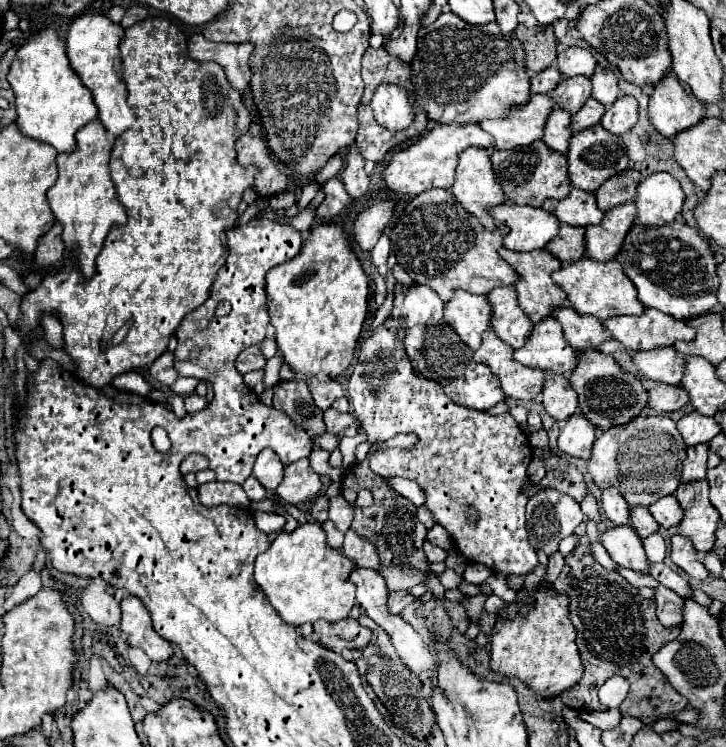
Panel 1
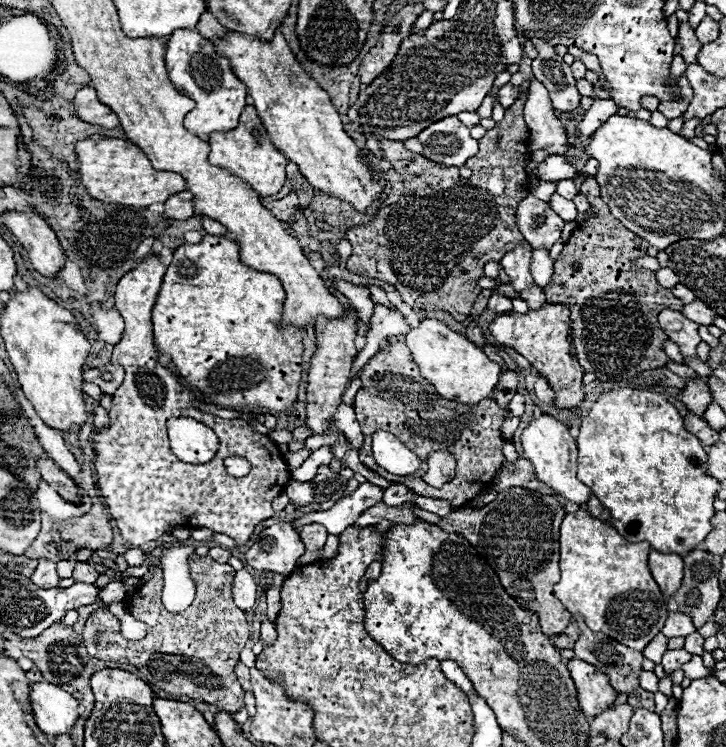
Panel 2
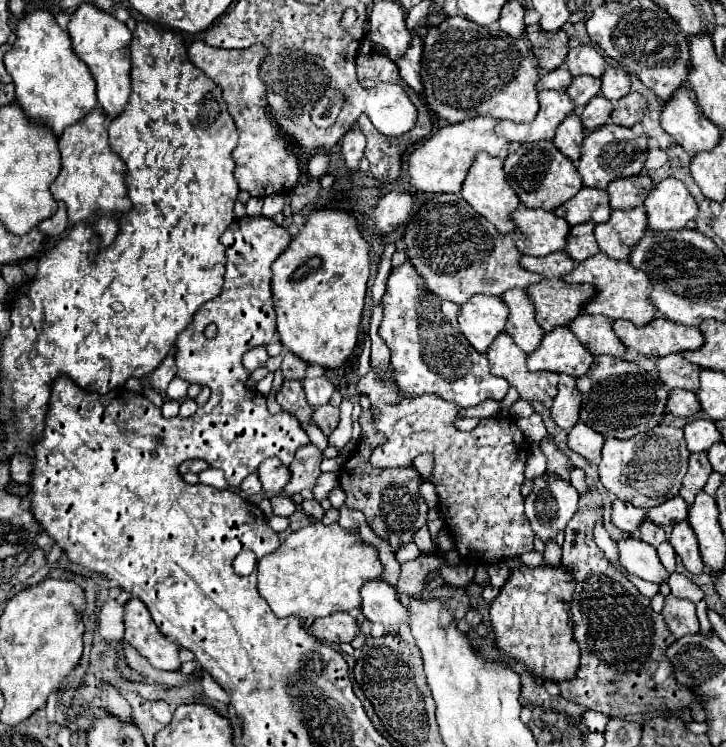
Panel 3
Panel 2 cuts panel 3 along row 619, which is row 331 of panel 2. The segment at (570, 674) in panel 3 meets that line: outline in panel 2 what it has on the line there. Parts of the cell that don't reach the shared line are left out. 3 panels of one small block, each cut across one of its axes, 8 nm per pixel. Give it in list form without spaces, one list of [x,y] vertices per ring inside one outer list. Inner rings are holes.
[[[544,304],[540,310],[530,310],[528,314],[498,314],[494,322],[490,324],[490,334],[494,336],[498,346],[508,346],[528,358],[528,362],[540,372],[542,378],[548,380],[548,384],[554,390],[554,406],[556,408],[576,408],[584,398],[584,384],[582,376],[584,370],[574,354],[574,346],[570,340],[570,310],[562,304]]]

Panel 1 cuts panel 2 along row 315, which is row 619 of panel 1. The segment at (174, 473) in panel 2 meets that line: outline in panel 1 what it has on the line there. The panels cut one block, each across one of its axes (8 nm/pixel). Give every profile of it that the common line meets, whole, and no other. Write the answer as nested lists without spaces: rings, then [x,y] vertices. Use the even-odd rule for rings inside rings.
[[[126,596],[120,602],[120,608],[122,608],[120,632],[124,636],[128,636],[126,642],[130,646],[142,648],[148,654],[148,658],[154,662],[168,660],[172,656],[172,646],[168,640],[158,636],[156,630],[152,628],[150,614],[148,614],[146,606],[142,604],[142,600],[134,598],[134,596]]]

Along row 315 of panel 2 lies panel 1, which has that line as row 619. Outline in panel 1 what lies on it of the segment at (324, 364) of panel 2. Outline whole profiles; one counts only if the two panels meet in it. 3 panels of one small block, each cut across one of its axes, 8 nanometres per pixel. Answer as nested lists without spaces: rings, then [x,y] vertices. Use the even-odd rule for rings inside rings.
[[[352,618],[340,620],[336,624],[328,624],[324,620],[318,620],[318,622],[314,622],[314,632],[320,634],[322,646],[326,646],[338,654],[344,648],[364,650],[370,644],[370,636],[372,636],[370,628],[360,626],[358,620],[352,620]]]

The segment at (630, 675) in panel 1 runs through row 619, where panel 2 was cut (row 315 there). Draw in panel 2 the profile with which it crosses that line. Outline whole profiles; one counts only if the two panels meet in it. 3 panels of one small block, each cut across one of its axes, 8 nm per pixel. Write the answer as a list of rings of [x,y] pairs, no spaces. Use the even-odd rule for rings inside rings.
[[[586,178],[580,186],[580,194],[584,194],[594,208],[594,216],[582,222],[574,230],[570,242],[562,248],[558,260],[554,262],[554,276],[550,286],[544,286],[546,298],[550,304],[564,304],[570,308],[572,318],[572,338],[576,346],[576,356],[586,372],[594,372],[602,382],[620,382],[628,380],[644,370],[664,368],[668,356],[662,350],[662,342],[668,338],[664,330],[658,326],[658,312],[664,308],[682,310],[682,300],[678,300],[668,288],[662,288],[656,282],[654,272],[644,272],[630,264],[630,258],[638,258],[646,254],[648,242],[626,230],[618,218],[610,214],[610,208],[600,198],[600,188],[594,178]]]

